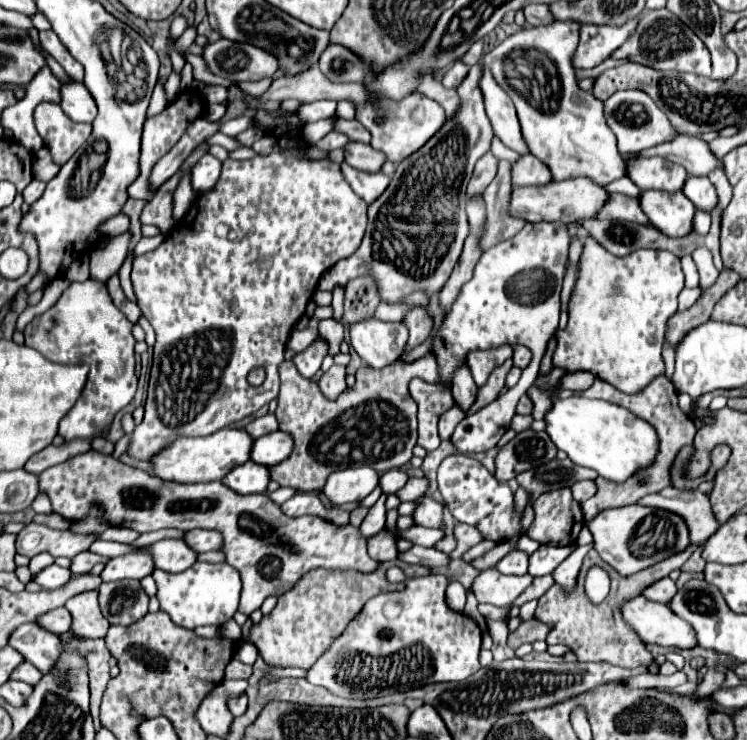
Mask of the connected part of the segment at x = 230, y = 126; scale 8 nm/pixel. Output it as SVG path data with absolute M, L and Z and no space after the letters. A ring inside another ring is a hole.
M237 117L237 119L229 119L229 121L225 121L223 125L221 125L221 133L225 133L225 135L229 135L229 137L235 137L237 133L241 133L241 131L245 131L247 127L251 127L253 125L253 121L251 119L247 119L247 117Z

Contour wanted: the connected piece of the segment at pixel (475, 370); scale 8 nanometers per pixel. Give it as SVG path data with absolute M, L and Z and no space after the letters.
M509 345L469 353L469 355L467 355L467 365L469 365L469 369L471 369L473 381L475 381L479 387L485 385L485 381L489 379L489 373L491 373L495 367L499 367L505 359L509 359L511 355L513 355L513 347L509 347Z

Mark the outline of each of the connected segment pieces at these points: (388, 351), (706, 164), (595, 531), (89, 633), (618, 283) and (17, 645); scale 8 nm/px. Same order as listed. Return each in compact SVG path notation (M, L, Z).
M375 317L349 325L351 347L373 369L383 369L399 359L407 345L407 327L403 323L385 323Z
M679 135L675 141L651 147L639 155L665 157L673 163L683 165L687 169L687 175L707 175L711 169L721 167L721 161L715 159L709 145L691 135Z
M641 505L605 509L605 513L599 513L597 517L593 517L593 521L587 521L587 529L593 535L593 545L599 557L607 565L611 565L621 577L639 573L641 569L647 569L683 551L689 545L689 531L679 515Z
M85 591L75 595L65 603L73 617L71 633L75 639L99 639L105 637L109 629L109 621L101 617L99 605L97 605L97 591Z
M587 237L579 261L577 283L569 301L569 321L565 329L555 333L557 347L553 351L553 367L565 371L589 371L623 393L639 393L653 377L665 375L661 345L667 319L677 311L677 295L683 289L683 281L681 261L669 251L639 249L631 255L615 257L593 241L593 237Z
M25 623L9 635L9 645L41 673L49 673L61 655L61 637L41 629L37 623Z

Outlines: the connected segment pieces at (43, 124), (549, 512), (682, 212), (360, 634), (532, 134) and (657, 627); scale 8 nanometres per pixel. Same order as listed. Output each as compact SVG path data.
M41 103L35 109L35 127L57 165L63 165L91 135L91 125L71 121L55 103Z
M561 487L549 493L541 493L533 501L535 519L527 529L527 535L539 545L573 545L577 537L573 537L573 527L577 517L581 515L579 503L571 497L569 487Z
M641 191L639 203L649 223L669 237L683 237L693 229L695 205L683 193Z
M431 573L411 579L403 591L369 599L345 633L309 669L307 681L339 697L373 699L387 693L387 687L409 691L429 683L463 681L473 675L481 669L481 629L471 617L447 609L447 585L445 575Z
M553 21L541 27L521 29L519 33L507 37L503 43L499 43L491 53L483 55L481 59L487 67L491 67L495 81L513 99L521 123L521 133L525 137L525 143L529 145L529 153L549 167L553 181L589 177L591 181L597 181L597 185L607 185L615 179L625 177L627 171L623 157L617 151L615 135L605 123L603 103L595 99L589 91L581 91L577 87L571 57L579 43L579 29L581 25L577 25L577 21Z
M635 597L623 605L625 621L639 633L645 643L655 643L661 647L693 649L697 647L697 637L693 627L677 617L669 605L653 603L649 599Z

